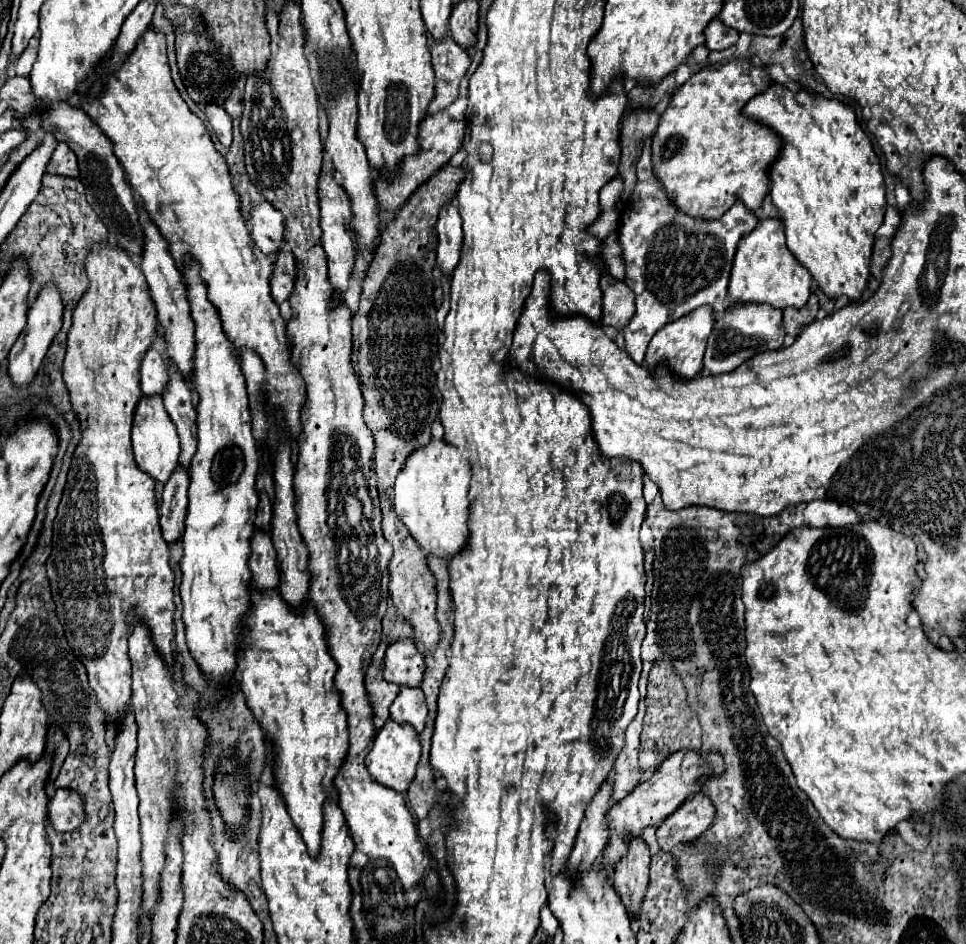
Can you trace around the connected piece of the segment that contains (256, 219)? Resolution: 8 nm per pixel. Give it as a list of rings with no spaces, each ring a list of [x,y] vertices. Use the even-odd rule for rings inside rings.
[[[270,203],[254,205],[252,209],[252,239],[266,255],[276,255],[284,247],[284,215]]]

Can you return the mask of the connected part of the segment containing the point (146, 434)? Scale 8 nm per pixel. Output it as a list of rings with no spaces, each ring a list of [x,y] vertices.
[[[142,397],[136,413],[134,413],[134,427],[132,427],[132,447],[134,447],[134,459],[138,467],[148,473],[154,481],[166,483],[172,475],[172,471],[178,465],[178,453],[180,453],[180,441],[176,427],[172,421],[168,421],[168,413],[162,405],[162,397]]]

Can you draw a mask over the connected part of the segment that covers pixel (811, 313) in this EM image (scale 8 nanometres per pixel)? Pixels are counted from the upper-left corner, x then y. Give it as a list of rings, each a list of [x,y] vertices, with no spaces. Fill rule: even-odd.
[[[812,291],[808,303],[800,309],[784,309],[784,329],[788,335],[798,335],[802,327],[806,327],[808,323],[812,323],[816,319],[816,313],[818,313],[818,297],[816,293]]]

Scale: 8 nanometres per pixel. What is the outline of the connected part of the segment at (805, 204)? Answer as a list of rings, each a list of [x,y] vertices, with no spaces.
[[[774,83],[764,93],[748,101],[748,107],[744,107],[744,115],[750,115],[768,125],[782,139],[782,155],[778,157],[778,161],[774,161],[770,169],[770,197],[782,213],[788,249],[812,273],[820,289],[830,299],[838,299],[844,295],[850,301],[858,301],[868,285],[870,255],[874,235],[882,225],[886,213],[886,195],[880,159],[872,149],[870,137],[858,125],[854,109],[842,105],[836,99],[824,99],[804,89],[792,93],[784,85]]]

